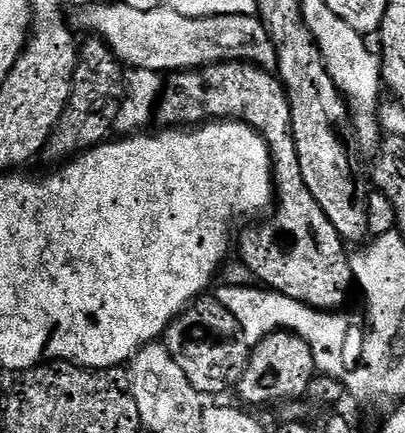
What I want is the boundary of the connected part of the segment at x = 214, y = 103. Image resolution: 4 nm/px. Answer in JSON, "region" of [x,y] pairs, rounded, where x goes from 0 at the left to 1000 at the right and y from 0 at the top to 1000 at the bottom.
{"region":[[[536,143],[528,152],[501,152],[496,162],[444,162],[407,182],[385,273],[410,296],[469,296],[501,277],[585,277],[612,284],[654,323],[667,344],[681,450],[677,497],[647,524],[627,522],[602,533],[598,552],[590,559],[585,552],[583,577],[598,584],[600,610],[640,642],[635,649],[649,663],[770,707],[778,716],[832,718],[844,711],[854,697],[854,667],[869,661],[857,570],[830,527],[820,527],[820,508],[800,499],[800,480],[790,480],[770,443],[760,443],[760,425],[751,425],[741,370],[731,360],[731,323],[716,303],[716,231],[694,187],[669,164],[644,162],[612,143]]]}

